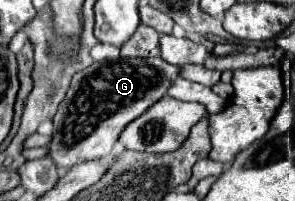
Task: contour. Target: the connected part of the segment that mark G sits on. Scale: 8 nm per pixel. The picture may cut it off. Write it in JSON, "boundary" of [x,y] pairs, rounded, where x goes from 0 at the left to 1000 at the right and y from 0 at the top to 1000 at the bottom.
{"boundary":[[[549,289],[346,299],[251,368],[183,577],[183,667],[163,716],[163,776],[183,796],[197,846],[231,846],[271,806],[366,776],[420,627],[542,498],[597,378],[603,338]]]}

